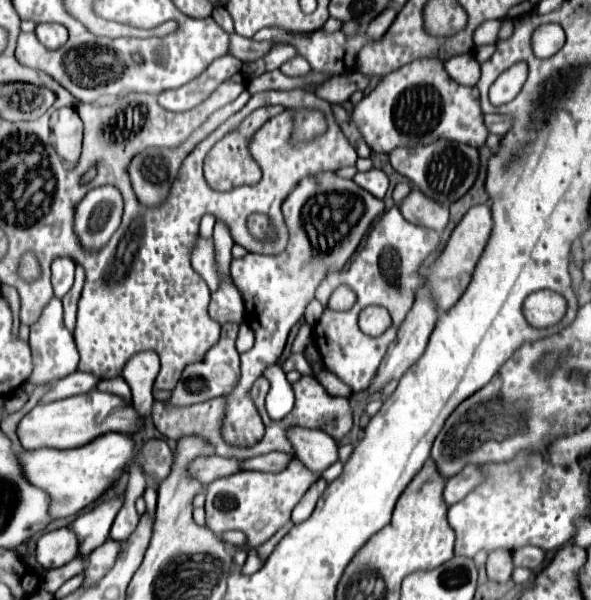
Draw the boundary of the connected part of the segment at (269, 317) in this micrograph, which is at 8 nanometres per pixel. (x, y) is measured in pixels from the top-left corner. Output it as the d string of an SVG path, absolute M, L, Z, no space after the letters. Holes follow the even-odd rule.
M318 173L302 179L296 185L296 189L284 201L282 211L290 229L288 249L280 255L248 253L246 257L232 261L232 279L246 305L244 321L256 335L254 347L240 355L242 377L236 389L226 397L228 413L224 419L224 437L234 445L248 447L260 441L264 435L262 419L248 395L252 383L268 365L278 361L290 327L302 319L306 305L314 299L316 287L328 273L340 271L346 265L374 219L384 213L384 201L376 199L354 181L338 177L336 173ZM316 239L324 239L324 247L316 247Z

